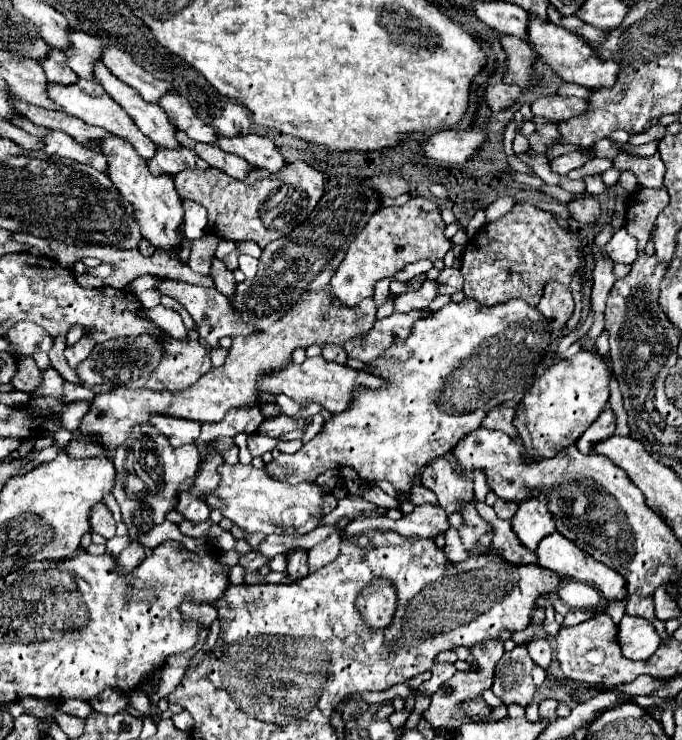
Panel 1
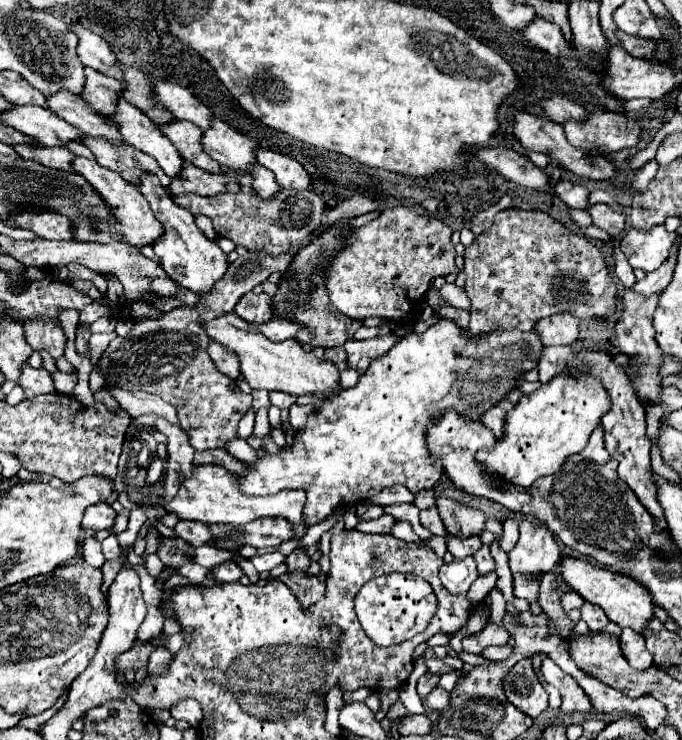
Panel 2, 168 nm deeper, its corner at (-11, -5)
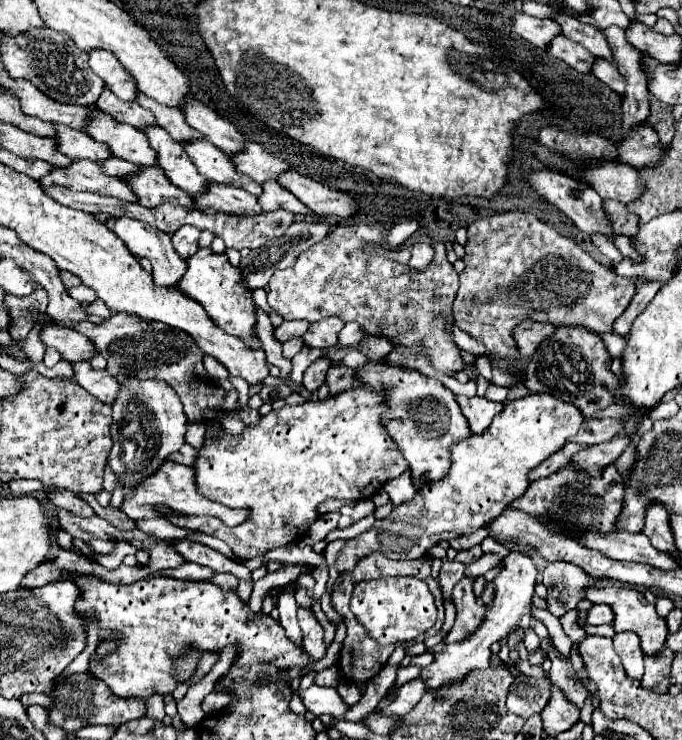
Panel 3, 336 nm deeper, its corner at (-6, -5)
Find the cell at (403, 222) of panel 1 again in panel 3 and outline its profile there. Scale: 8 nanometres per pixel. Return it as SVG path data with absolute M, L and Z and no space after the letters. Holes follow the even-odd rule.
M351 224L337 226L325 240L311 246L311 250L303 252L291 268L277 270L269 282L269 306L281 314L285 320L309 320L317 322L329 316L337 316L343 322L357 322L365 334L369 336L385 336L393 342L395 348L411 348L417 354L425 354L429 364L443 372L445 376L455 376L463 370L461 348L453 340L453 332L447 330L447 318L453 314L453 300L459 288L459 278L453 266L445 258L445 244L433 242L435 260L427 266L425 272L415 274L409 272L409 266L389 260L385 256L369 256L361 250L363 244L383 246L385 230L381 224Z

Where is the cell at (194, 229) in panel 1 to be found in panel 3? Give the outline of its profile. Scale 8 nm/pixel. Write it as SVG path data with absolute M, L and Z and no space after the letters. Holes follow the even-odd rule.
M183 226L179 228L173 236L171 236L171 242L173 242L173 248L175 252L187 260L191 258L199 248L197 248L197 238L199 238L199 230L195 226Z

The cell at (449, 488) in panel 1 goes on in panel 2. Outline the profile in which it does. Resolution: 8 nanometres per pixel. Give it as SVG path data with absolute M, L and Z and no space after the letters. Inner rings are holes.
M440 496L436 500L436 506L438 506L440 518L450 534L474 536L474 534L480 534L484 530L486 516L480 510L468 508L466 504L452 500L452 498L446 498L446 496Z

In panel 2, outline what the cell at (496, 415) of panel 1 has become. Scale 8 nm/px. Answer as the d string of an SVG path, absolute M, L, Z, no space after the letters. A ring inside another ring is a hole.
M504 400L500 402L500 406L494 406L492 410L488 410L488 414L484 414L482 422L494 432L496 438L502 438L504 436L504 424L506 424L506 414L512 410L512 402L510 400Z

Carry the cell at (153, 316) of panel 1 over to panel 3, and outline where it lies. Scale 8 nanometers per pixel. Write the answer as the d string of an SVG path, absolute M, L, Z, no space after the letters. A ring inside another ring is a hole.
M205 355L203 358L203 364L211 380L215 380L215 382L223 382L223 380L229 378L227 368L225 368L221 362L217 362L213 356Z

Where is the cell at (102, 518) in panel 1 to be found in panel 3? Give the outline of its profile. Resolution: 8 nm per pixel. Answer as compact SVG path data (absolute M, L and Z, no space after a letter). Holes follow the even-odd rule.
M63 488L51 490L51 492L47 492L47 498L49 498L57 508L69 510L71 514L77 514L77 516L83 516L83 518L95 516L93 508L91 508L81 496L73 494L73 492L69 492L69 490L63 490Z

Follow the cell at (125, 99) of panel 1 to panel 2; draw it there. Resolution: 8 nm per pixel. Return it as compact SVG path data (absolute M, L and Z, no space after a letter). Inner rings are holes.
M170 120L164 124L156 124L158 130L176 146L176 150L180 152L180 156L188 162L192 162L194 166L208 170L208 172L222 172L218 162L208 158L208 154L204 154L202 146L200 146L200 134L202 130L192 124L192 122L184 122L184 120Z

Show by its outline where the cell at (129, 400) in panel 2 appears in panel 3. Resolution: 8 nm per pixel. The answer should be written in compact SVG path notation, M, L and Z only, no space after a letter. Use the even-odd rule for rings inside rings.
M77 360L71 364L73 364L75 382L81 388L85 388L91 396L99 398L101 402L113 404L115 394L119 392L119 384L107 370L93 370L87 360Z

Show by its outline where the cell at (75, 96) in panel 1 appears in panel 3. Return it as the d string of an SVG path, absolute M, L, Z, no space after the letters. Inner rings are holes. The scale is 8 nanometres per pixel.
M149 126L145 134L151 148L157 150L159 166L175 186L187 190L191 196L207 192L209 180L195 170L195 164L189 160L183 144L175 142L161 126Z

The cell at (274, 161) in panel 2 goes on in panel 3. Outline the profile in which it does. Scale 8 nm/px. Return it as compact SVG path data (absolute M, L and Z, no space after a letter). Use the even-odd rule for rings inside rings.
M287 172L279 176L279 184L291 190L309 210L319 216L335 216L335 218L353 218L357 214L357 202L339 190L329 188L317 180L301 176L297 172Z

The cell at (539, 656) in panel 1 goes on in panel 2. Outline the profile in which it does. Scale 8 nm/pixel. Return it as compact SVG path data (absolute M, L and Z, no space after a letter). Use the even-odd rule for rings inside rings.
M546 658L542 662L542 674L544 674L544 680L552 686L556 686L562 694L562 712L586 712L592 708L586 692L578 686L578 682L568 676L566 672L562 672L554 660Z

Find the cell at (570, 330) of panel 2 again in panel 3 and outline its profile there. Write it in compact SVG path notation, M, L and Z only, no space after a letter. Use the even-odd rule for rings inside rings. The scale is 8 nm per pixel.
M523 320L519 326L515 326L513 330L513 340L517 344L517 354L519 356L531 356L539 342L543 342L543 338L553 334L553 324L541 324L535 320Z

